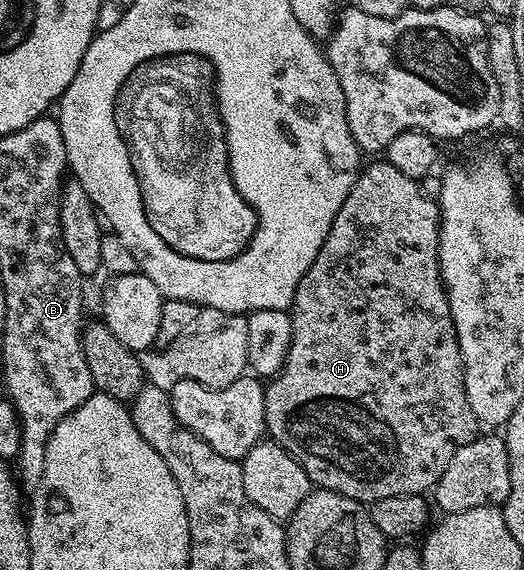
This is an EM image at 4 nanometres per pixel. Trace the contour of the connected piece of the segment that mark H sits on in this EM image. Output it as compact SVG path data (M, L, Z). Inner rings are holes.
M386 162L371 164L368 168L366 165L359 175L356 176L355 184L349 190L345 202L341 202L341 210L337 210L337 218L333 218L333 226L321 246L321 250L317 250L317 258L313 258L313 266L309 266L309 270L305 270L305 278L301 278L301 282L297 282L297 290L293 294L293 302L289 309L291 317L291 345L281 370L276 376L270 377L269 383L265 388L266 435L274 440L276 444L280 444L293 458L297 458L297 462L303 467L305 474L311 479L315 488L328 488L337 494L345 494L345 498L358 500L364 506L370 506L381 498L393 498L397 494L430 493L434 489L436 482L441 478L441 474L445 474L445 466L449 466L449 461L453 458L453 454L457 454L457 450L461 450L461 446L465 446L477 439L481 432L479 419L473 414L473 410L469 406L469 398L465 394L465 374L463 373L461 350L457 342L457 330L453 326L453 318L449 310L447 292L443 288L443 280L439 277L439 206L432 197L430 200L419 188L422 188L420 181L401 174L401 170L397 170L397 166Z

